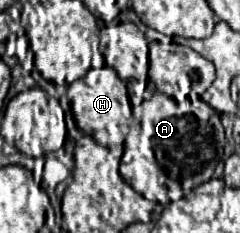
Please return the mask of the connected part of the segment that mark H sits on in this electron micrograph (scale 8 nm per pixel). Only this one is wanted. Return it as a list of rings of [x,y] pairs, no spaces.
[[[106,66],[100,70],[88,70],[84,78],[72,82],[66,95],[70,110],[74,112],[76,124],[83,136],[92,136],[104,148],[122,146],[123,155],[124,141],[130,130],[134,112],[134,106],[129,101],[126,82],[118,78],[118,74],[112,68]]]

